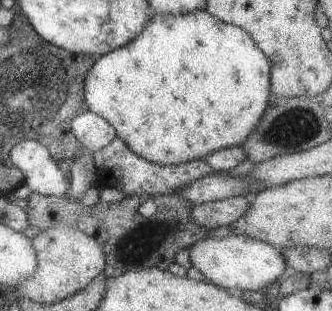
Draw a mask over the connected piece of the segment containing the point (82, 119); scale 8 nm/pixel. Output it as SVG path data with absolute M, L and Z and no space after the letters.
M85 111L70 121L70 130L81 147L96 152L105 147L115 136L116 131L100 115Z

